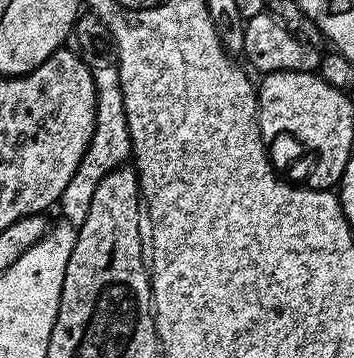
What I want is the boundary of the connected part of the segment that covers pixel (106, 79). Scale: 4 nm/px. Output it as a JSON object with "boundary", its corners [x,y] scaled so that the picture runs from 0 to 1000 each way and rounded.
{"boundary":[[[308,184],[263,198],[260,218],[271,243],[271,338],[266,374],[249,399],[232,453],[220,453],[220,475],[209,497],[198,497],[198,520],[169,547],[164,584],[184,617],[226,637],[243,620],[243,598],[254,598],[254,564],[266,553],[266,531],[277,531],[277,508],[299,497],[325,469],[342,466],[373,433],[367,363],[356,352],[356,296],[345,274],[345,229],[336,187]]]}

